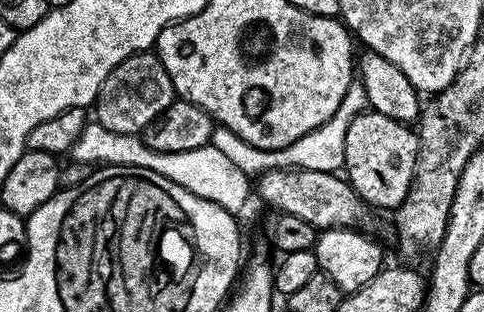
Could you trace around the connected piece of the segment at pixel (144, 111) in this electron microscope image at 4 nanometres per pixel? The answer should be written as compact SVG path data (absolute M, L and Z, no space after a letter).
M139 51L120 61L104 77L104 85L100 85L98 98L92 104L92 115L104 129L112 129L112 133L138 135L152 120L164 114L175 99L172 77L168 77L162 60L150 51Z

